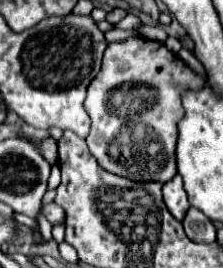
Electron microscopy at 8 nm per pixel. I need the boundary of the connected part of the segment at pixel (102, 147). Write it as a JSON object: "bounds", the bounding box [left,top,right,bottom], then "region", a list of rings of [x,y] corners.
{"bounds":[86,37,204,181],"region":[[[132,37],[120,43],[110,43],[104,51],[102,69],[88,87],[86,111],[92,119],[92,131],[86,137],[90,153],[96,157],[98,165],[114,175],[122,175],[134,181],[170,181],[176,171],[176,137],[178,121],[184,115],[182,91],[198,91],[204,87],[204,77],[194,73],[176,53],[172,53],[164,43]]]}

